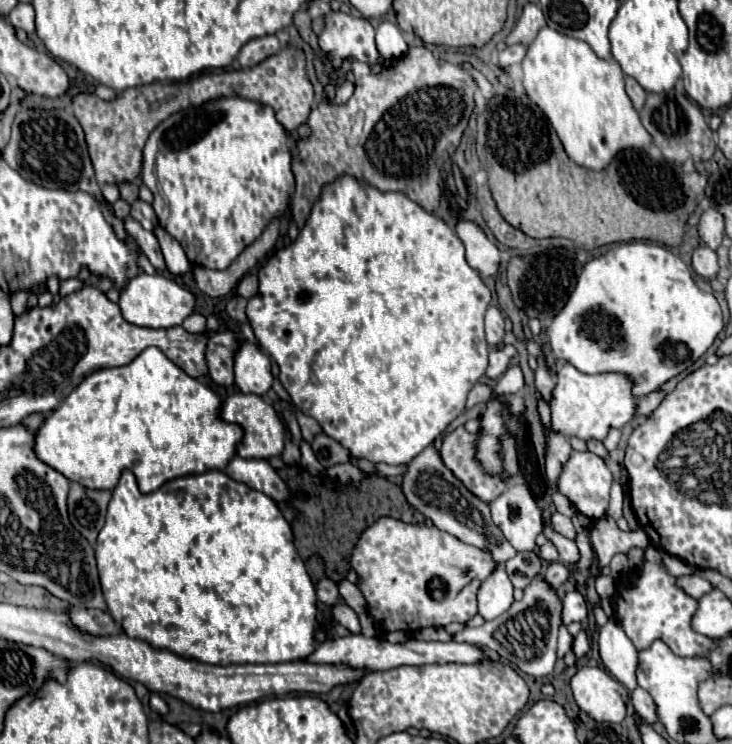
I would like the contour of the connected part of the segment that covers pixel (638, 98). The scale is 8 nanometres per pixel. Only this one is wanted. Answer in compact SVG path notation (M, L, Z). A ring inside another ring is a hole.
M627 77L625 81L627 81L627 93L629 93L629 97L631 97L635 109L641 109L643 103L645 103L647 91L645 91L645 89L643 89L643 87L633 79L633 77Z

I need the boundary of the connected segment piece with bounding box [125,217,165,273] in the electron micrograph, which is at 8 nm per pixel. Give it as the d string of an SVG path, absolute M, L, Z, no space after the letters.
M125 217L125 231L137 243L137 247L147 255L147 259L157 269L157 273L165 273L165 261L163 261L157 237L151 231L145 231L141 223L137 223L133 217Z

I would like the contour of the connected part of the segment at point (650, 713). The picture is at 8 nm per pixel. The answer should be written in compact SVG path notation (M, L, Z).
M637 687L637 689L631 693L631 703L633 703L633 707L637 709L637 713L641 713L641 717L645 717L645 721L657 723L657 713L655 713L653 699L651 699L651 695L649 695L645 689Z

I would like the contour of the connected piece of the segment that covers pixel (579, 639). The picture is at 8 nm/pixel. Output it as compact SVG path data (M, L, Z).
M581 631L581 633L573 639L573 651L575 651L577 659L581 659L583 655L587 655L589 649L591 649L591 645L589 645L589 637L587 637L585 631Z

